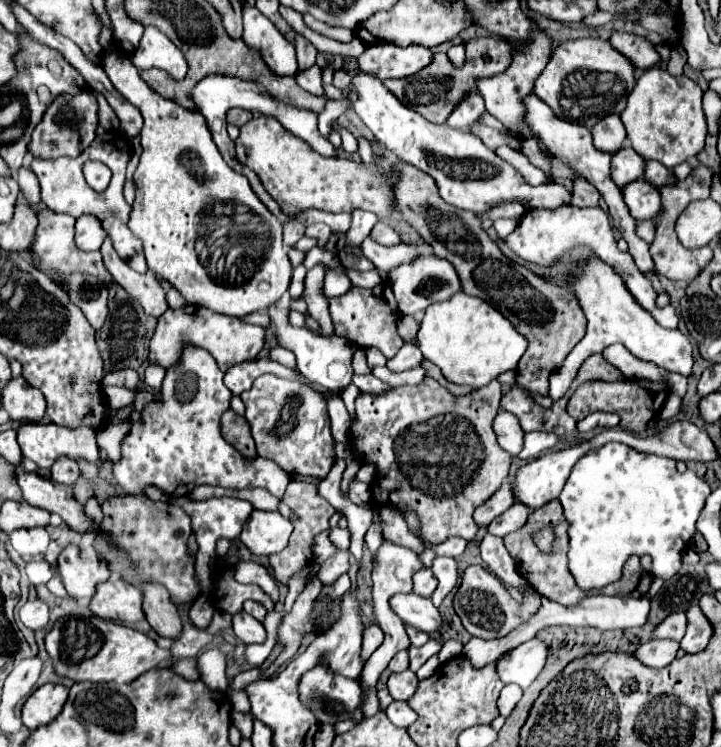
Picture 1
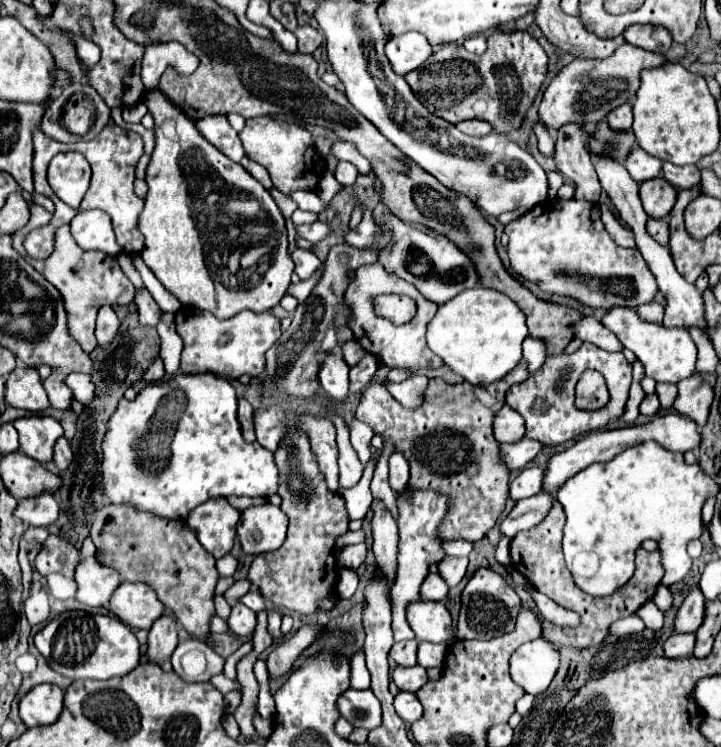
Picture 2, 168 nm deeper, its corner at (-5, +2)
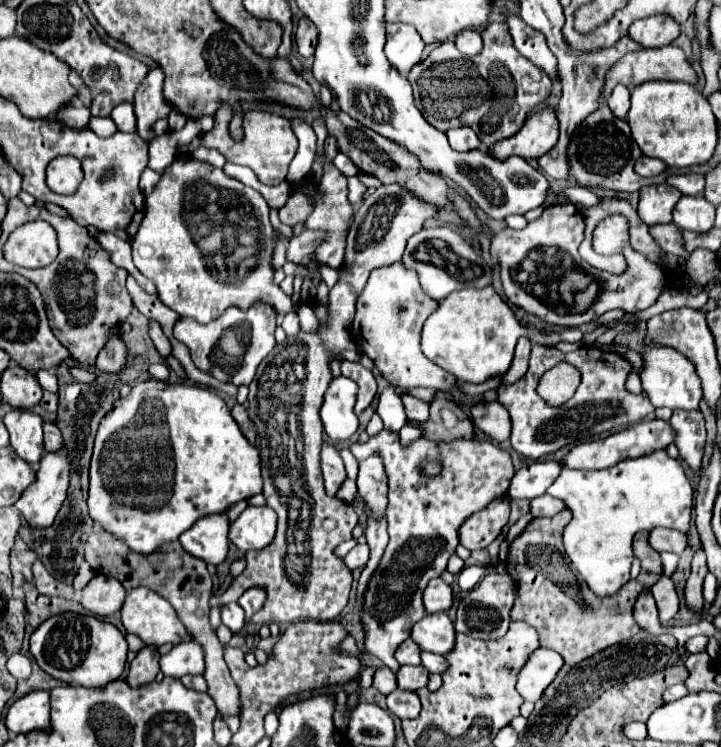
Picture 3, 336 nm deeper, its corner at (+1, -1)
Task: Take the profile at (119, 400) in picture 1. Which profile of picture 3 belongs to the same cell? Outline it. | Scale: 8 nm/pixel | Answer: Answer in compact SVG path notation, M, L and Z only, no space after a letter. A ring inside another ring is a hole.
M39 371L37 373L37 379L41 383L41 387L49 393L59 393L59 383L57 383L57 375L53 371Z

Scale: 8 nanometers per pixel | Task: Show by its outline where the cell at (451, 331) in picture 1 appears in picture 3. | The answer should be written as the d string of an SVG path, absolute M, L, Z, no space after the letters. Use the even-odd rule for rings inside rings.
M489 285L483 289L465 289L451 293L439 303L439 307L429 315L421 331L421 351L439 367L453 373L459 381L485 383L487 379L501 377L511 361L513 349L521 335L536 336L536 344L554 347L559 341L578 342L582 332L576 328L565 328L551 335L534 333L534 330L521 327L511 307L499 297L499 293Z

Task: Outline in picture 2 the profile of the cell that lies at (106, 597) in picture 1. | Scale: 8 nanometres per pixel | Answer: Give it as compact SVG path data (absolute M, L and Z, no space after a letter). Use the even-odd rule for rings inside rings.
M123 582L113 594L109 610L127 626L143 630L149 630L157 618L171 616L167 606L155 596L155 590L143 582Z

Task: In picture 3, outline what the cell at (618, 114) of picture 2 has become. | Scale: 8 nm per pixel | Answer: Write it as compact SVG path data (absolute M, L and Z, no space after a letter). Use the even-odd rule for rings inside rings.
M615 87L613 89L613 95L609 97L607 105L609 109L613 111L613 115L617 115L619 119L625 119L627 117L627 111L629 111L629 95L631 91L627 87Z

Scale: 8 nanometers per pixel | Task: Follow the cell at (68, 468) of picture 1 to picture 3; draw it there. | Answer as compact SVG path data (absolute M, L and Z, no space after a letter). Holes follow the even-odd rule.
M45 423L45 453L59 453L63 449L61 431L53 423Z

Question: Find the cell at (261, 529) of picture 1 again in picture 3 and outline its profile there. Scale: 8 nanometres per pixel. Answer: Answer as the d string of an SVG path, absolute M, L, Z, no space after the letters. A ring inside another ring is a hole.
M247 507L229 529L229 539L243 553L267 547L275 537L277 515L267 507Z

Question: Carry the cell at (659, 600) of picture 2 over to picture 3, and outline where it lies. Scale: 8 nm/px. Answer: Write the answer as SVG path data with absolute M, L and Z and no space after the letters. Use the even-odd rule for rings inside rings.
M661 577L653 587L651 593L657 601L657 609L659 609L659 621L671 621L675 617L675 613L679 611L679 597L675 593L673 581L669 577Z

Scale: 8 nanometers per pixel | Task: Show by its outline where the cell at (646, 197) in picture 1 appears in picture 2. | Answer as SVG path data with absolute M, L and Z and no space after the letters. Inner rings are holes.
M653 178L639 186L639 196L647 216L667 218L677 200L677 188L671 186L665 178Z

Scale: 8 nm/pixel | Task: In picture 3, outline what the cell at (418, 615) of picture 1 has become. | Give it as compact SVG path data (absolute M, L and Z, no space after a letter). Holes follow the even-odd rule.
M427 613L411 629L411 639L429 653L445 655L453 649L455 631L447 613Z

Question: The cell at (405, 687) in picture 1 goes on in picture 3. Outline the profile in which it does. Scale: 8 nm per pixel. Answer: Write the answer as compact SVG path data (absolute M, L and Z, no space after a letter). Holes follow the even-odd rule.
M403 665L397 671L397 687L405 689L405 691L417 691L421 687L425 687L429 681L429 671L425 671L425 667L411 667L411 665Z

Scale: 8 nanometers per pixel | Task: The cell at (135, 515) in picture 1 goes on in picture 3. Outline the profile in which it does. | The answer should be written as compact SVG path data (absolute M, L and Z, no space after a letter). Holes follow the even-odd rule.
M99 525L93 527L87 545L85 545L85 561L91 565L93 571L113 575L115 579L121 581L125 589L133 587L149 587L151 591L157 591L163 599L167 599L173 609L179 615L179 621L187 627L187 633L195 643L203 647L205 653L205 681L209 685L209 695L213 695L213 701L217 703L217 709L223 713L227 719L229 715L239 715L239 691L237 685L233 683L229 669L223 659L223 645L219 643L211 623L209 623L209 599L211 599L211 575L207 571L207 565L203 559L197 559L189 555L179 541L169 541L163 543L157 553L145 555L131 551L121 539L111 535L109 531L101 529Z

